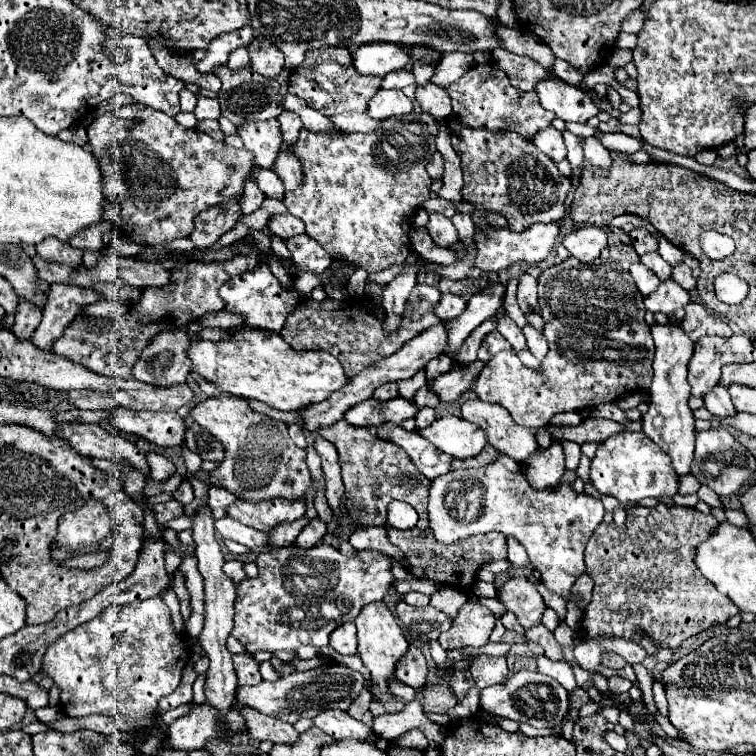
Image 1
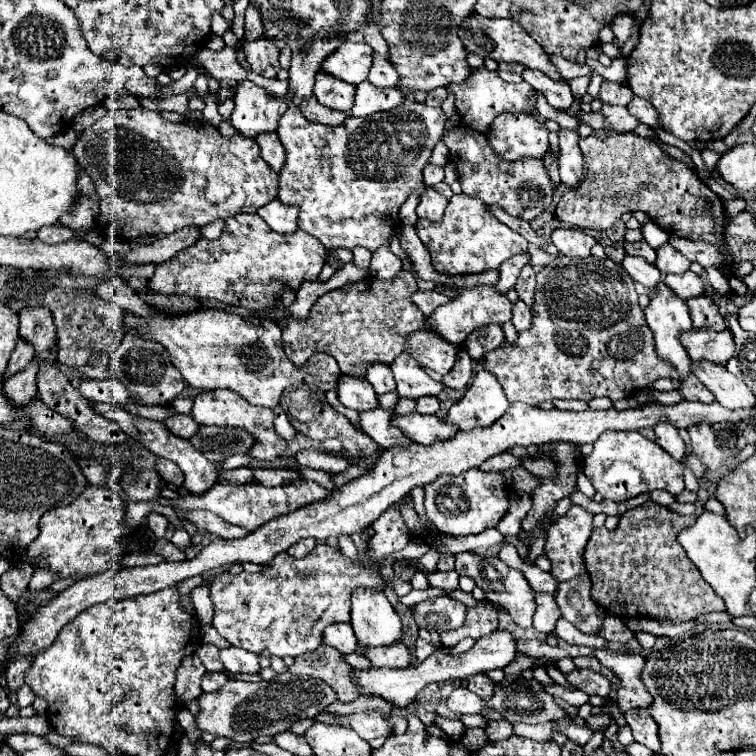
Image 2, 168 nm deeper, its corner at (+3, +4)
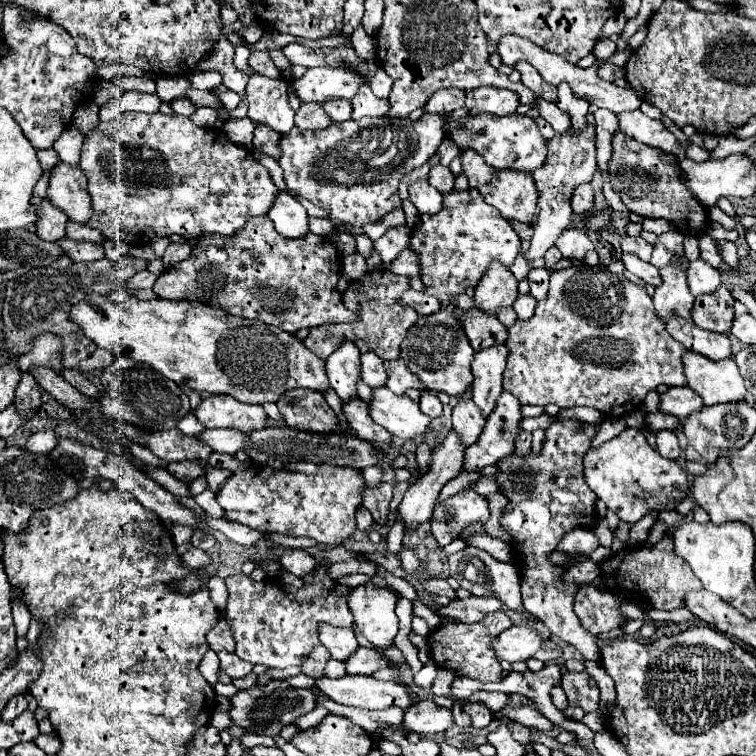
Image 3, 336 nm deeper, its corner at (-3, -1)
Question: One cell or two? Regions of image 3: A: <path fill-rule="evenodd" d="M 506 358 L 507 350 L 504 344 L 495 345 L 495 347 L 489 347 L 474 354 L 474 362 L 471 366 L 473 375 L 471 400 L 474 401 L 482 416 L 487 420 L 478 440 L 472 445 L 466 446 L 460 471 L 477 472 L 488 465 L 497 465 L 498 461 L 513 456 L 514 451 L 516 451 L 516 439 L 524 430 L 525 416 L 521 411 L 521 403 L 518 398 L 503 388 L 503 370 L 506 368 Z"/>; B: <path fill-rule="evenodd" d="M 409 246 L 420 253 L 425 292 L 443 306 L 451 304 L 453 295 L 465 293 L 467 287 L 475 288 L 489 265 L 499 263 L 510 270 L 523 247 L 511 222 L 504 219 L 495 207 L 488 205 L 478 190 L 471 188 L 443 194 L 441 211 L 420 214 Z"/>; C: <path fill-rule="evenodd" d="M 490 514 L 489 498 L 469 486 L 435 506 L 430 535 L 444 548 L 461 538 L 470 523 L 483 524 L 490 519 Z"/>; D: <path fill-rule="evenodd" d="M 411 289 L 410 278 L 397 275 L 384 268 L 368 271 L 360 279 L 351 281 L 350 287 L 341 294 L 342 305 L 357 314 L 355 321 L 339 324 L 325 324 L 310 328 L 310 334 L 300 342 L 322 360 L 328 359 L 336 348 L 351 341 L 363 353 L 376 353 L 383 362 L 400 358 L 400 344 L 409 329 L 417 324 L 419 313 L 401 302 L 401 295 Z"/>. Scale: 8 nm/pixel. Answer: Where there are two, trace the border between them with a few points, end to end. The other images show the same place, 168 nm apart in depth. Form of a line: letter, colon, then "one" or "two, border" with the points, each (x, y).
A: two, border (504, 390), (496, 404), (487, 418)
B: one
C: one
D: one

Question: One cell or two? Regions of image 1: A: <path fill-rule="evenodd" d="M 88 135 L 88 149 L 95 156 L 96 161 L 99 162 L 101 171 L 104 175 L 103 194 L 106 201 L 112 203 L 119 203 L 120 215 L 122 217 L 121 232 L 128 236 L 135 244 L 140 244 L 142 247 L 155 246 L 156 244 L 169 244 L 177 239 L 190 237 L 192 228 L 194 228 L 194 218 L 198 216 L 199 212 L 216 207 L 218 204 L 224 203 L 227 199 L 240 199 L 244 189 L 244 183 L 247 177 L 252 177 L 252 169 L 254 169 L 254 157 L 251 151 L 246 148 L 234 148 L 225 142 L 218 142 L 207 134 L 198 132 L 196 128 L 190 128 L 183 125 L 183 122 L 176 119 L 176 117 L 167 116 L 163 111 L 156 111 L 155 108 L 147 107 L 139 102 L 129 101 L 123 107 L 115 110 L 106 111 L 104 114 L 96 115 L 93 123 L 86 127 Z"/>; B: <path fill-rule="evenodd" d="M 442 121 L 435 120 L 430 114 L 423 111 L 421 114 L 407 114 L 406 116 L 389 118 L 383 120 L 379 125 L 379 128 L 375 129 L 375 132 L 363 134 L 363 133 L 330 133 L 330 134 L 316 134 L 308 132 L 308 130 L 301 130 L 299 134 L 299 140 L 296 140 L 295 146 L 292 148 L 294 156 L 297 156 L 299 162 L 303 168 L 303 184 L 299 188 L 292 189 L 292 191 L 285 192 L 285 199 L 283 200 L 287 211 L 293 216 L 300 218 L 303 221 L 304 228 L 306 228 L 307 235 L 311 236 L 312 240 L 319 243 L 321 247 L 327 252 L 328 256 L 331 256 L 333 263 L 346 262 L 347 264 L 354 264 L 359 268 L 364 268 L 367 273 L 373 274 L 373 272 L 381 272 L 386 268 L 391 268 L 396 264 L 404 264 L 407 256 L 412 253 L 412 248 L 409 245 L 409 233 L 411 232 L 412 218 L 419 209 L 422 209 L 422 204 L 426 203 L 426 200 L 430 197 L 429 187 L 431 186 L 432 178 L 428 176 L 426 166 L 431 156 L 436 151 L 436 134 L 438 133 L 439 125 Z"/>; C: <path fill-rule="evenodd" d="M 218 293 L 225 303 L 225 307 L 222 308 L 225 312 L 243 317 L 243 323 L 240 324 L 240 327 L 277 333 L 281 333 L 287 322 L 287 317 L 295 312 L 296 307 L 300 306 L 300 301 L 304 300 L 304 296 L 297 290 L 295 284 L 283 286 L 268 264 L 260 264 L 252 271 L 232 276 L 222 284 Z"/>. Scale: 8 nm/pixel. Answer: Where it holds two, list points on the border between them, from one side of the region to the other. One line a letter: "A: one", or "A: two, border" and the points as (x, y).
A: one
B: one
C: one

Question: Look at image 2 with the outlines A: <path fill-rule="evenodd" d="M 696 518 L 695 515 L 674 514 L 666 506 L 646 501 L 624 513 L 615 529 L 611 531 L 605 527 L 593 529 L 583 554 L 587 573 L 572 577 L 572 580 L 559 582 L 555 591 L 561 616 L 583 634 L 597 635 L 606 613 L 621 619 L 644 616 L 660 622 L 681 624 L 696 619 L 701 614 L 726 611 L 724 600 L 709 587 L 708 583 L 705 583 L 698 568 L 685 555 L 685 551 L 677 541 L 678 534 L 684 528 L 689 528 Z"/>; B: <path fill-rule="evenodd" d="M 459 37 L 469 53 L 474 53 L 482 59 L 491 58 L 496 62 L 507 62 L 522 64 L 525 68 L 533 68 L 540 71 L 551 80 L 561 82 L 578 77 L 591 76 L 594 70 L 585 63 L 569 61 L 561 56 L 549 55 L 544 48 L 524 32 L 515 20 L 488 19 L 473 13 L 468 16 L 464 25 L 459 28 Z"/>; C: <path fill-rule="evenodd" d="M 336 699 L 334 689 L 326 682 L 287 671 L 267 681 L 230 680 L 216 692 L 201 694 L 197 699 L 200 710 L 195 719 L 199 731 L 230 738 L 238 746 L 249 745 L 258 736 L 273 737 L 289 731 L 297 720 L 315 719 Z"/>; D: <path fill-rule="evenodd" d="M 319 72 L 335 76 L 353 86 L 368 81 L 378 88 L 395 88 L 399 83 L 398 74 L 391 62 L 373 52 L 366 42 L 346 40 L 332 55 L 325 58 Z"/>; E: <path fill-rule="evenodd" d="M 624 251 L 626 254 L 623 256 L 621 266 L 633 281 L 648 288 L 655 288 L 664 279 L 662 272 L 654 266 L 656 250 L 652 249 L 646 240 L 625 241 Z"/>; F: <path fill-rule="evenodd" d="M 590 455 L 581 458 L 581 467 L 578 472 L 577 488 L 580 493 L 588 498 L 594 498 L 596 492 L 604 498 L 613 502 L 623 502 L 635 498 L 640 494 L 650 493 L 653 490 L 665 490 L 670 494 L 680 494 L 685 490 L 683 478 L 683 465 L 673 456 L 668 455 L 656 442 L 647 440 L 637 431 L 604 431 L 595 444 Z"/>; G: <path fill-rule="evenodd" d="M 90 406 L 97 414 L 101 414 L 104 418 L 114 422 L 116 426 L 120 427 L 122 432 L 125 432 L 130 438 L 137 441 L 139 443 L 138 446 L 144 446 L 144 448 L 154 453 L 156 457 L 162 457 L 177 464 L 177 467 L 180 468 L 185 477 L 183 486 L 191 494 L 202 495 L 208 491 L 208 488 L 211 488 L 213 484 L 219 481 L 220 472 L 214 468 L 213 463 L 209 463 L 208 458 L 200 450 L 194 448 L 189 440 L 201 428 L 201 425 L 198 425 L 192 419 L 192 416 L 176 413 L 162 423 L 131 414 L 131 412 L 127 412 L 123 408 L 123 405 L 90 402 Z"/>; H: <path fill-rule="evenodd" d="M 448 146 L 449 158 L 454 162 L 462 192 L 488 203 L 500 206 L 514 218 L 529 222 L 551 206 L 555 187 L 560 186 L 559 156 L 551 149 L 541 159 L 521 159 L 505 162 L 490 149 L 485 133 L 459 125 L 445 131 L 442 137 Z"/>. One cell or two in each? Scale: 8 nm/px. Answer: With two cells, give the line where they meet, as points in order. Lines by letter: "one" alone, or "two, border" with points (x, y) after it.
A: two, border (587, 572), (591, 584), (590, 595), (605, 613)
B: two, border (549, 55), (557, 70), (566, 79)
C: one
D: two, border (373, 52), (371, 65), (366, 77), (367, 80)
E: two, border (626, 254), (641, 255), (653, 265)
F: two, border (581, 466), (583, 475), (596, 491)
G: two, border (163, 423), (169, 431), (188, 439)
H: two, border (541, 158), (548, 179), (555, 186)

